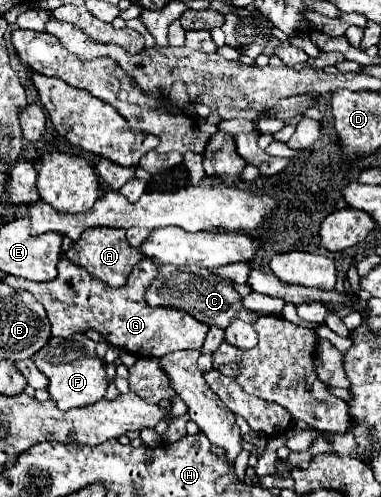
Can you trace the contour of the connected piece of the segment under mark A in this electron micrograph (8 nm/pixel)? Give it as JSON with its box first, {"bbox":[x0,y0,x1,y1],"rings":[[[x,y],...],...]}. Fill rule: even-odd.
{"bbox":[63,227,143,287],"rings":[[[91,227],[69,247],[69,251],[63,257],[69,259],[71,263],[75,263],[77,267],[87,269],[101,283],[105,283],[109,287],[123,287],[127,283],[131,269],[143,259],[143,253],[127,243],[123,229]]]}

